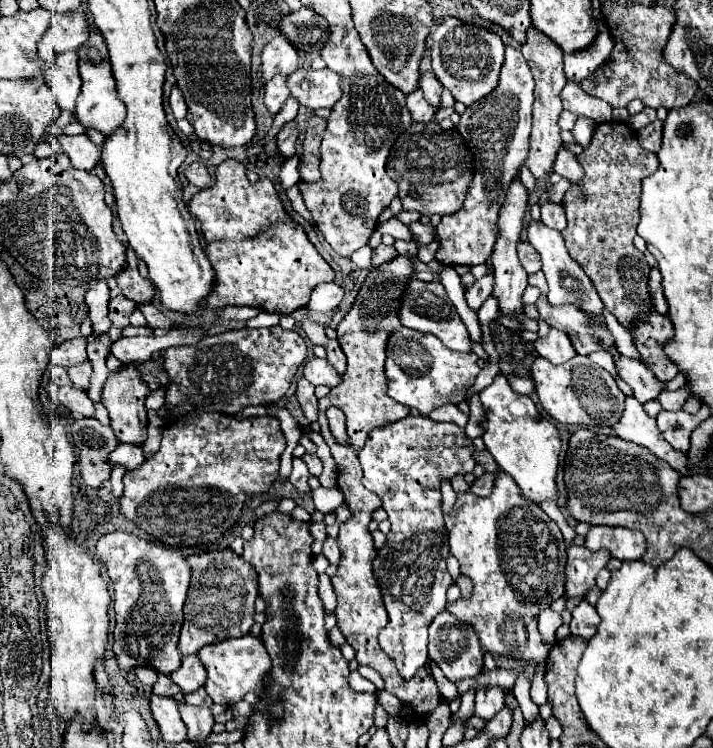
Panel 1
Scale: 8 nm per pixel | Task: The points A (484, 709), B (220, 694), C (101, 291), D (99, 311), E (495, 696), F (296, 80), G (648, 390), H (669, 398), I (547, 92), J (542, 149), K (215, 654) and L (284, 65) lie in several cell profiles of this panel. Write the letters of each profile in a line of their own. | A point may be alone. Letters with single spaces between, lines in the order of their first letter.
A E
B K
C D
F
G
H
I J
L

